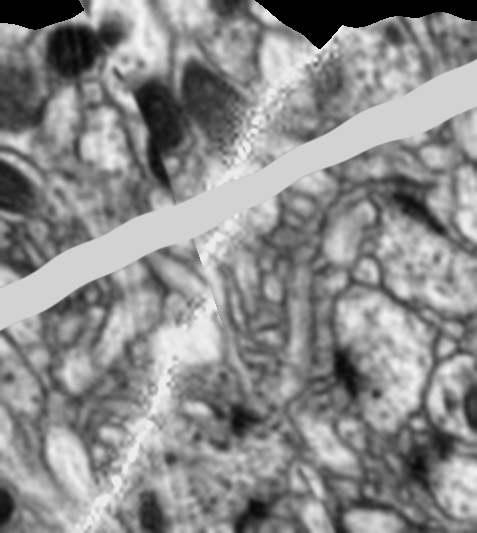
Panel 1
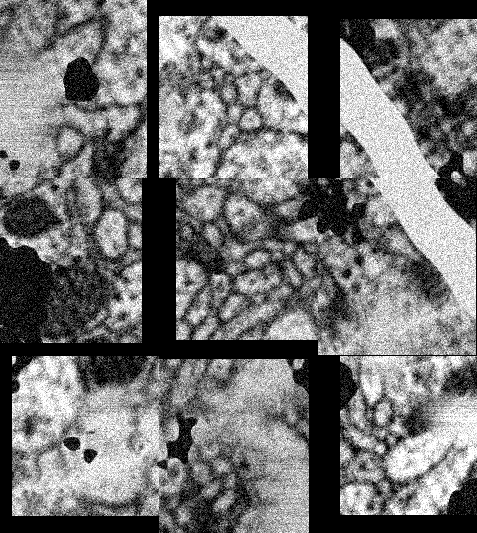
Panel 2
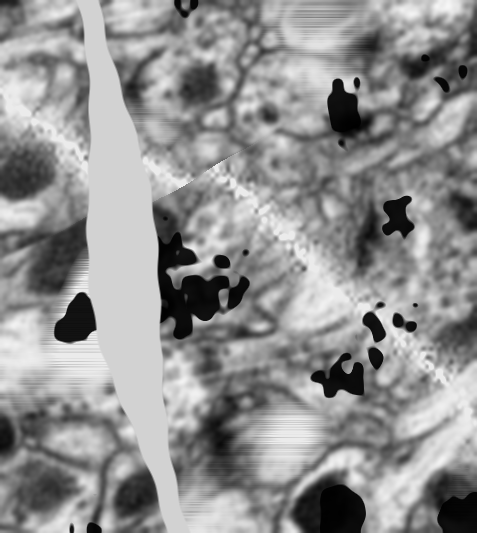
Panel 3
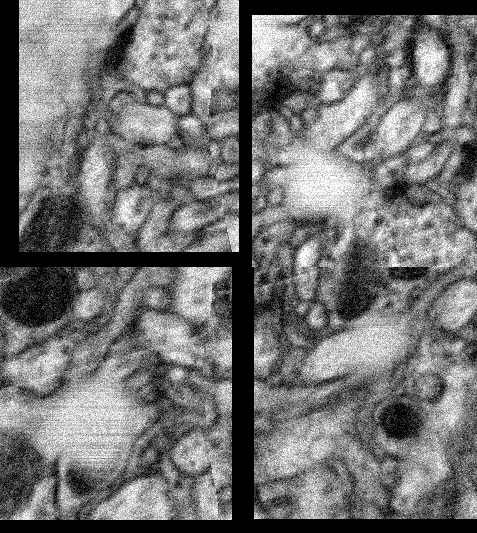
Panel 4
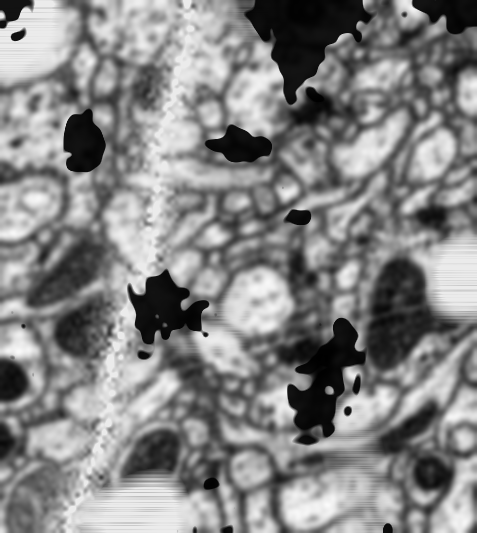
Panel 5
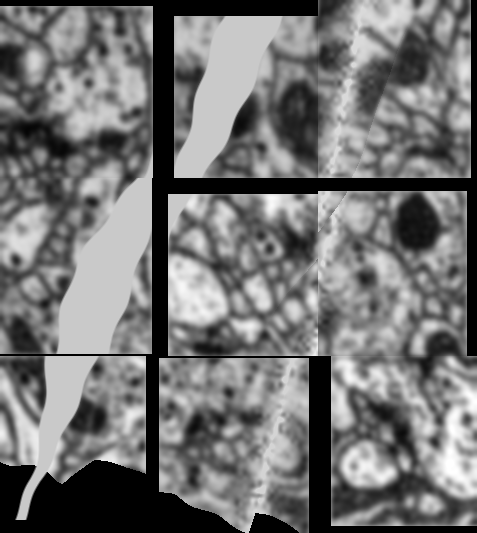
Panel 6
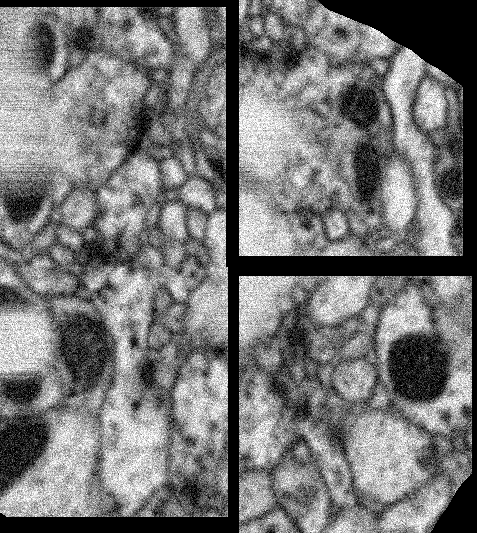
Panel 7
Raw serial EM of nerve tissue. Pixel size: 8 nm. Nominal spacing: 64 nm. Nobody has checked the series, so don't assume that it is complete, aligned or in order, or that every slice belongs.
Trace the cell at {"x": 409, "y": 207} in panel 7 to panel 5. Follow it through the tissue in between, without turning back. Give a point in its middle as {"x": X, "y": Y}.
{"x": 367, "y": 407}

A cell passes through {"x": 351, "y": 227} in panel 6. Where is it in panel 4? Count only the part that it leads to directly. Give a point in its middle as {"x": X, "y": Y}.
{"x": 146, "y": 124}

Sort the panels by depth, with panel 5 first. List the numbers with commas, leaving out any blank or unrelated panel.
5, 4, 1, 2, 3, 6, 7

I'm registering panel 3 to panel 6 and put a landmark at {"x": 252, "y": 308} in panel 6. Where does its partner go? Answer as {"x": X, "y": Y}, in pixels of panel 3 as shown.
{"x": 314, "y": 216}

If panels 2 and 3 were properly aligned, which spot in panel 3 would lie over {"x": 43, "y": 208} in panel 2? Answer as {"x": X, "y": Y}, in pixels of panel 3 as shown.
{"x": 41, "y": 162}

